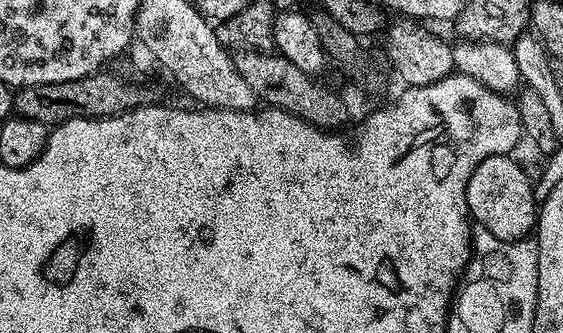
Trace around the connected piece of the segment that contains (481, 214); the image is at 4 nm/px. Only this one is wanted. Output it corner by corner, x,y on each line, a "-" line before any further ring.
503,153
483,159
471,171
465,192
470,218
480,228
507,242
528,238
534,232
539,212
539,197
533,194
534,182
526,173
526,166
513,159

